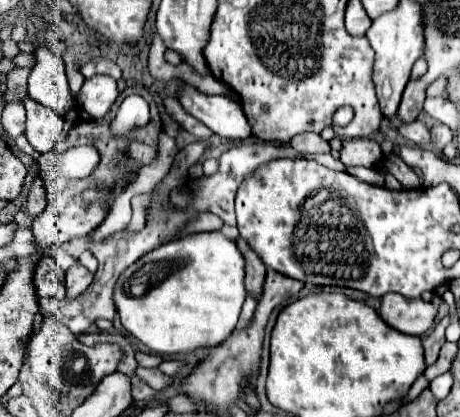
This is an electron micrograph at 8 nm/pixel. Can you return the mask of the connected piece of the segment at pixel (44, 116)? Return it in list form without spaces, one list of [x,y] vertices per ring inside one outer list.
[[[25,99],[25,109],[27,109],[27,131],[25,137],[29,145],[39,151],[47,153],[55,147],[55,143],[61,137],[63,121],[53,113],[51,109],[45,109],[43,105],[37,105],[33,99]]]

